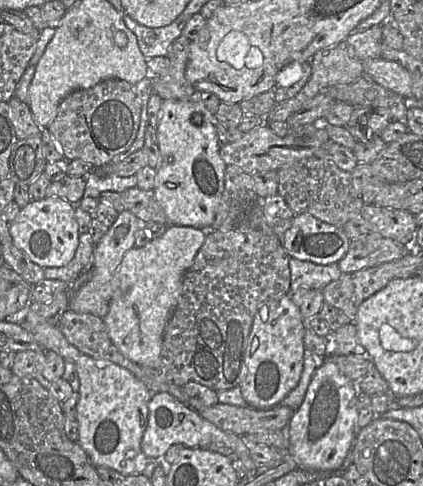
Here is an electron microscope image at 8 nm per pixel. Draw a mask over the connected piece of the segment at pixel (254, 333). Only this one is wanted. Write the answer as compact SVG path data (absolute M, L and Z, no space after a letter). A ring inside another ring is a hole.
M291 294L266 300L257 310L244 353L243 379L240 383L247 404L269 409L298 385L304 369L304 335L307 321L291 299Z

